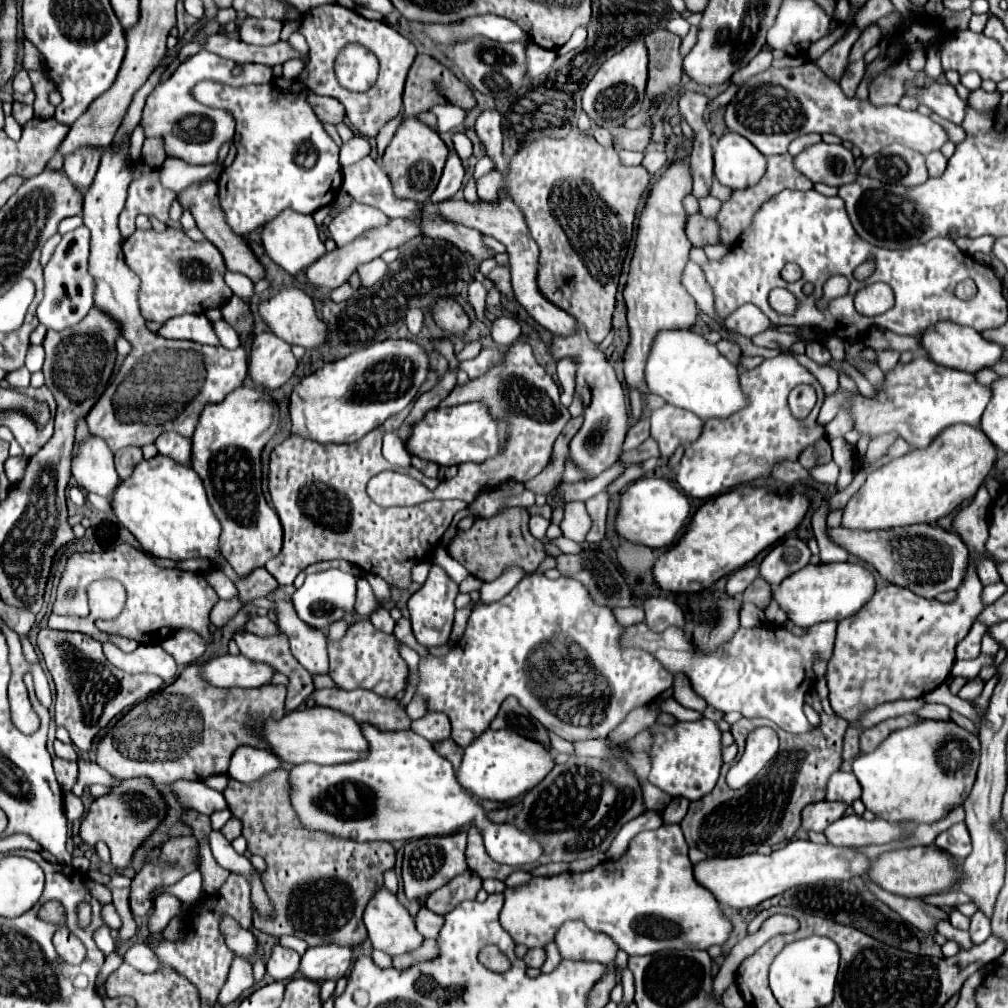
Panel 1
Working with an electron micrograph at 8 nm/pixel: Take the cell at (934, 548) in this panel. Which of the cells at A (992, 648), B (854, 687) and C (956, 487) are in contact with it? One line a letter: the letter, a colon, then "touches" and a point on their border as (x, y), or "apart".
A: apart
B: touches (911, 591)
C: touches (886, 528)

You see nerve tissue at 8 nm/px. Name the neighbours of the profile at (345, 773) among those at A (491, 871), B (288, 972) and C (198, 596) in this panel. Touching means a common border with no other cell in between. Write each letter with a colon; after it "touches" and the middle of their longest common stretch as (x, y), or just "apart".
A: touches (485, 847)
B: apart
C: apart

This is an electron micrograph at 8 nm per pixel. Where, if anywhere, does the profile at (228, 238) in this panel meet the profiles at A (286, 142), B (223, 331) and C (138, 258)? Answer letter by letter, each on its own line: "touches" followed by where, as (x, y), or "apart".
A: touches (224, 213)
B: apart
C: touches (218, 251)

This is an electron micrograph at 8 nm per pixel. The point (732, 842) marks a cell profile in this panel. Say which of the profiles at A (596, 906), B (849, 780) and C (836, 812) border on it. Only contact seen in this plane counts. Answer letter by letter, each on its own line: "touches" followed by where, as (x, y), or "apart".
A: touches (683, 836)
B: touches (829, 779)
C: touches (804, 808)

